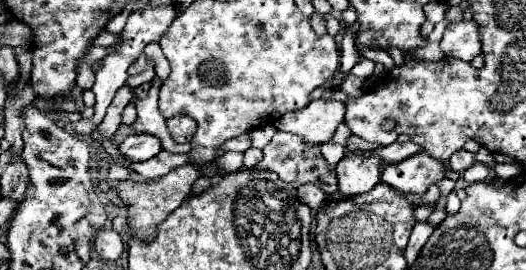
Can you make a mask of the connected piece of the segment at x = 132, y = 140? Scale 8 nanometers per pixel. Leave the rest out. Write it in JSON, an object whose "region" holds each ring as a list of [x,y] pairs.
{"region":[[[131,134],[119,144],[119,152],[131,162],[145,162],[161,152],[161,142],[151,134]]]}

